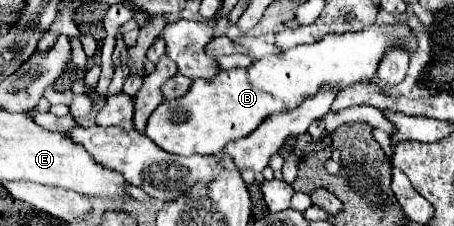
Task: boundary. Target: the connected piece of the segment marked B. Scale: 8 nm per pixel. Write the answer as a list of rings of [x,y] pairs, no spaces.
[[[373,25],[359,33],[329,35],[319,43],[297,45],[281,55],[267,55],[249,69],[221,71],[215,81],[197,79],[185,97],[163,101],[151,113],[145,135],[173,155],[213,155],[229,141],[249,135],[269,115],[301,105],[323,83],[343,89],[355,81],[373,79],[383,53],[393,45],[415,47],[415,37],[407,27]]]

